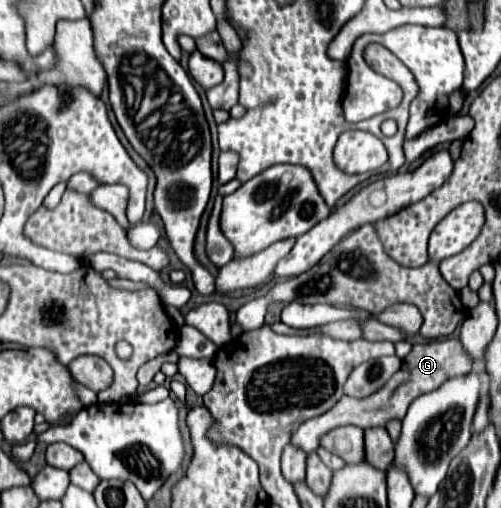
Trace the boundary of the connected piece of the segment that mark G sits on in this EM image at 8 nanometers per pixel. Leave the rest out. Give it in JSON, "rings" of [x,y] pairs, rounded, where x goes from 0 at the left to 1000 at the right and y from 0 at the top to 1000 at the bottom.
{"rings":[[[876,665],[876,669],[856,669],[856,673],[836,673],[824,677],[824,689],[804,705],[800,724],[784,736],[784,744],[768,756],[768,764],[760,764],[756,772],[749,772],[737,783],[697,783],[685,780],[661,807],[653,807],[649,815],[621,823],[613,831],[605,831],[589,854],[581,858],[577,874],[601,882],[609,894],[621,894],[633,886],[641,858],[653,854],[665,843],[677,839],[717,839],[725,846],[733,843],[752,843],[752,839],[772,839],[772,831],[780,827],[804,827],[808,811],[816,803],[816,795],[836,783],[840,776],[852,776],[860,768],[872,768],[872,760],[880,760],[884,752],[892,752],[896,744],[916,744],[936,736],[944,724],[944,713],[936,705],[936,697],[924,689],[916,665]]]}

